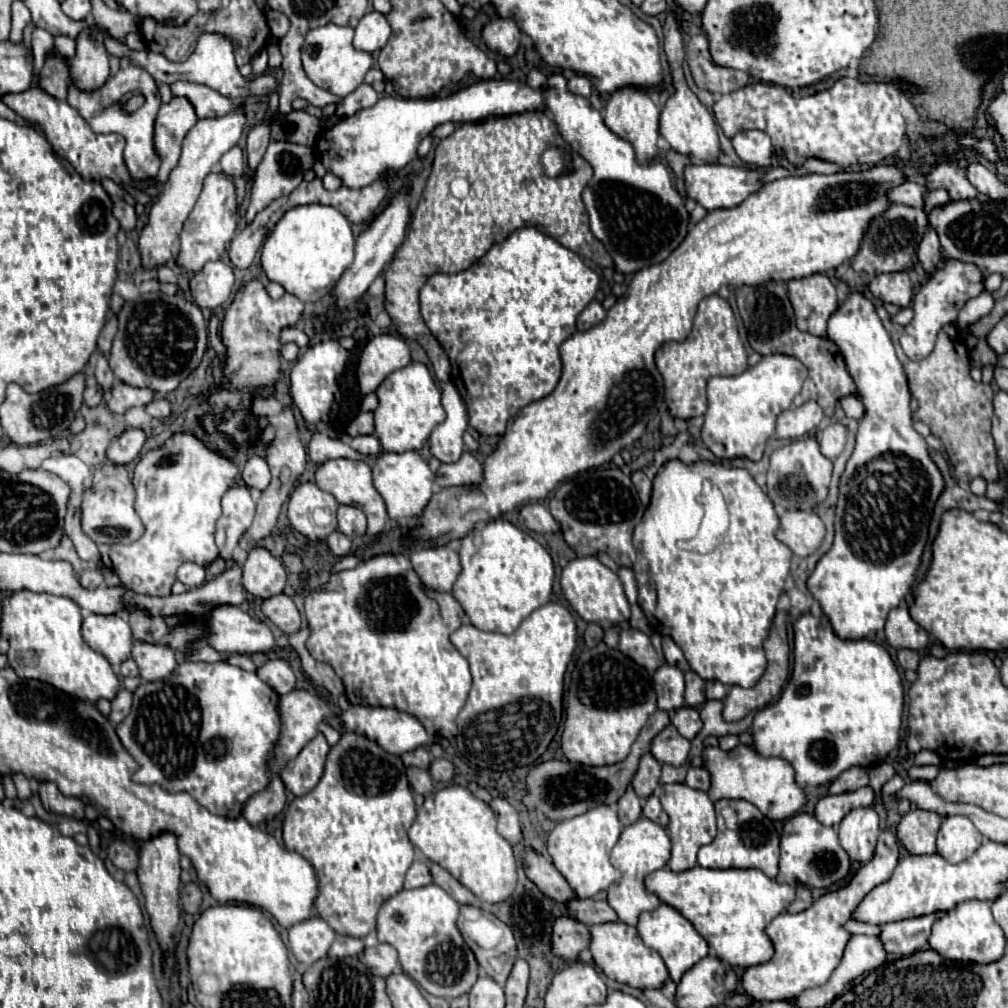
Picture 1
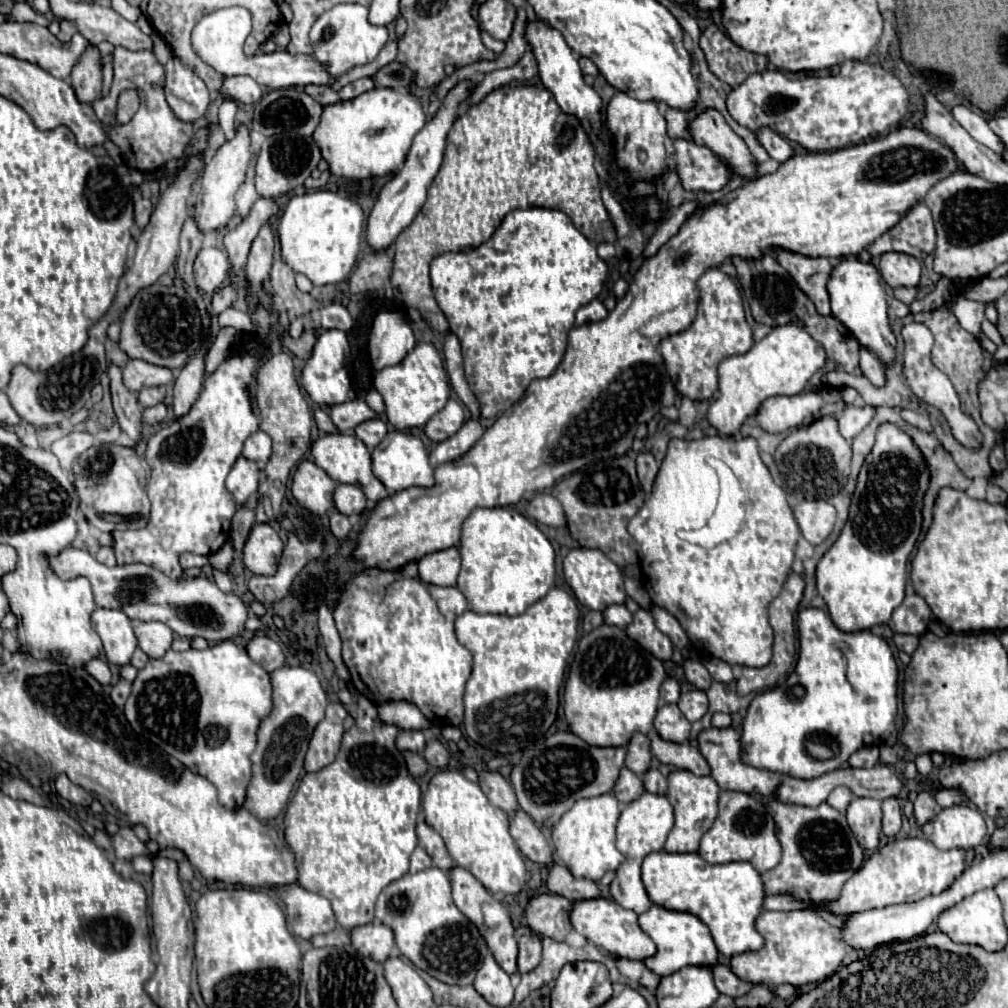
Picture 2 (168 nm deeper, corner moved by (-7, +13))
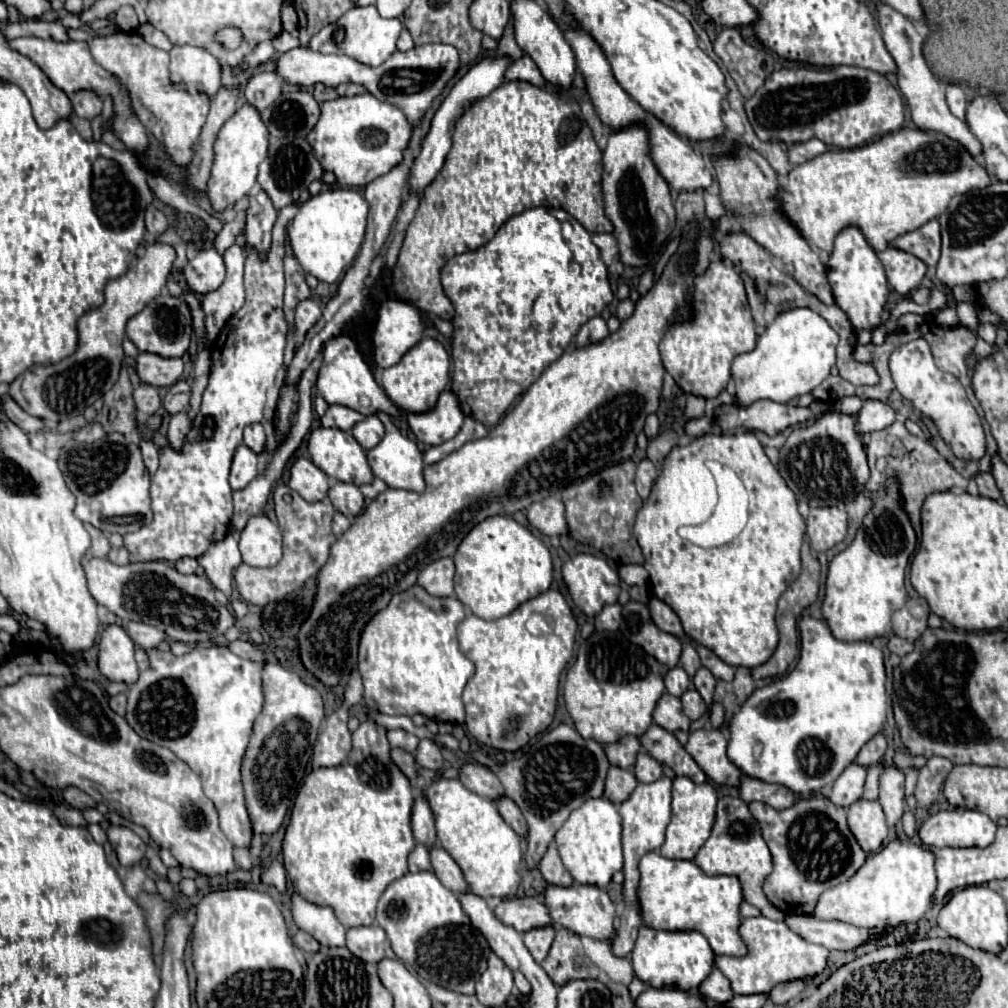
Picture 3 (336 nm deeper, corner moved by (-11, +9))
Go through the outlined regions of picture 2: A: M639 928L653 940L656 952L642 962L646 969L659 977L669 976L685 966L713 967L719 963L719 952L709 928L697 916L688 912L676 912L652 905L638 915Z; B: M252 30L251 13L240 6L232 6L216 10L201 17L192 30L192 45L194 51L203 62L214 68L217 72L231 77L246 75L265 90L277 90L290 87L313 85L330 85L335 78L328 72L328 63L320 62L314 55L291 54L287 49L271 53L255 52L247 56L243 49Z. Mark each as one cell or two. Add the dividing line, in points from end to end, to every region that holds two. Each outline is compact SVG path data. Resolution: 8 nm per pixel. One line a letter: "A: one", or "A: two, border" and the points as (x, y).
A: one
B: one

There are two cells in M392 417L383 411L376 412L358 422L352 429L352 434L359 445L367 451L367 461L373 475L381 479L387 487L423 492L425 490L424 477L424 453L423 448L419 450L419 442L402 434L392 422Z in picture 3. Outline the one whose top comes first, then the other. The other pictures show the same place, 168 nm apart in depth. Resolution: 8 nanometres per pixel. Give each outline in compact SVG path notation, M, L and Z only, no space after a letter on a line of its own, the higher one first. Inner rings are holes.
M378 411L376 416L385 425L385 436L377 446L367 451L367 461L373 475L385 482L389 488L423 492L426 487L423 448L420 450L417 448L417 445L420 446L420 444L415 438L410 439L408 435L404 436L392 422L392 417L389 414Z
M370 415L358 422L352 429L352 434L364 450L369 451L381 442L385 436L385 425L378 416Z

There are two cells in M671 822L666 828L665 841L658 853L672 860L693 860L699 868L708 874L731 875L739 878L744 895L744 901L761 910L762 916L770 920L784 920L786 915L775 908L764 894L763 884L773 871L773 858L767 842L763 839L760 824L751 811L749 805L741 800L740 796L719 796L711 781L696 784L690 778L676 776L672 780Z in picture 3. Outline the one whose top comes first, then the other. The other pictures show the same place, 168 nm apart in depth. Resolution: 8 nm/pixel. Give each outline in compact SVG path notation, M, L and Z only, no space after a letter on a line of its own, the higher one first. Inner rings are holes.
M676 776L672 780L671 822L658 853L672 860L693 860L711 835L715 823L718 792L711 781L696 784L690 778Z
M719 796L715 823L711 835L695 855L695 863L708 874L731 875L739 878L744 895L744 901L761 910L762 916L770 920L784 920L786 915L775 908L764 894L763 884L773 871L773 858L767 842L763 839L760 824L751 811L749 805L740 796Z

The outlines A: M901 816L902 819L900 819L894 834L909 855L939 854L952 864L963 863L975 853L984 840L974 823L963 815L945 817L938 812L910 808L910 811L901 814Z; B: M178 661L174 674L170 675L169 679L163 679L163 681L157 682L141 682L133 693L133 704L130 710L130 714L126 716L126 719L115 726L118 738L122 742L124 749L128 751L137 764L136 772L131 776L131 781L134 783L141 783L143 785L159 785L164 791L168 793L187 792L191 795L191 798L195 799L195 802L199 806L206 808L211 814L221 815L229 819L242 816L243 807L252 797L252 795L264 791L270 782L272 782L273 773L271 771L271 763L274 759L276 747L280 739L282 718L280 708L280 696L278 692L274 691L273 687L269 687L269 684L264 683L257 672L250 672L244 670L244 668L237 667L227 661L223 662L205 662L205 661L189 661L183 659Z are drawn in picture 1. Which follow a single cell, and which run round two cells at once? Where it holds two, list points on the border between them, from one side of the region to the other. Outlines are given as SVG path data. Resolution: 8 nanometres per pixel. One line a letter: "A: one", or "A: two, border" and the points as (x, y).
A: two, border (945, 817), (936, 834), (935, 845), (937, 853)
B: one

